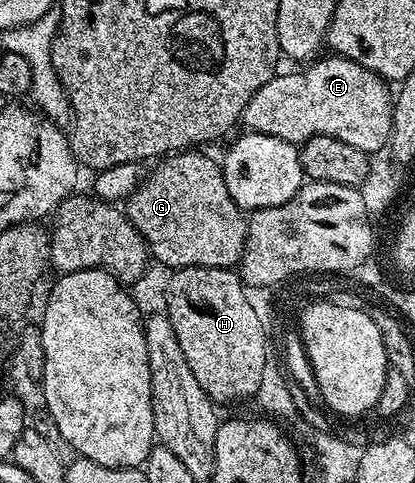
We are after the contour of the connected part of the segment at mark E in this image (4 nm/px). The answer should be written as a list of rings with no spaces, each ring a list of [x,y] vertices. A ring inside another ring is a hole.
[[[335,54],[329,57],[321,57],[301,67],[304,68],[301,72],[273,76],[262,90],[258,90],[258,94],[254,94],[254,98],[250,98],[242,117],[243,127],[249,132],[282,138],[297,146],[305,144],[310,137],[328,136],[369,154],[385,149],[391,141],[394,110],[394,96],[390,94],[389,83],[360,63]]]

